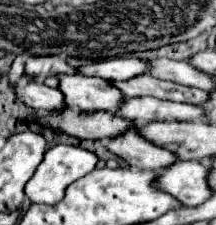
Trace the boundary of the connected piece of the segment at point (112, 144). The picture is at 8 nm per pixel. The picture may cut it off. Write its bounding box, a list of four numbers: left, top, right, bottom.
[105,132,177,170]

